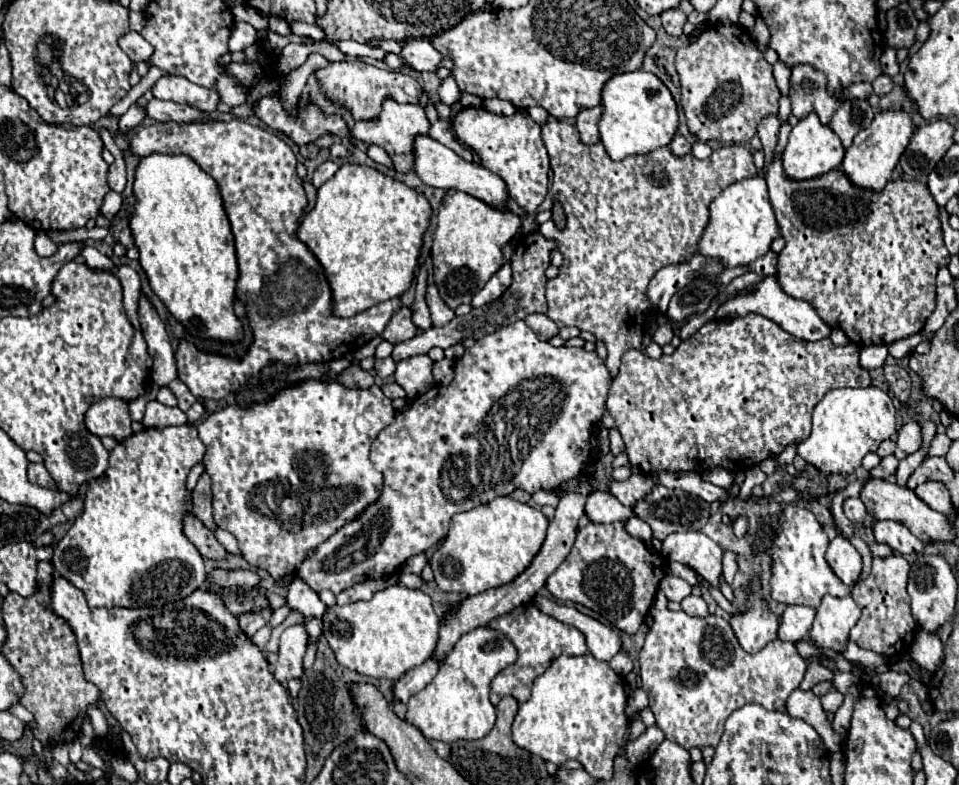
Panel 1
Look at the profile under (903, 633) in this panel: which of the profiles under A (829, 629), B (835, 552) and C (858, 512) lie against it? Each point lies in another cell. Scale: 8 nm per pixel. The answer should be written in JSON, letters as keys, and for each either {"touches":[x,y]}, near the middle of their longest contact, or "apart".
{"A":{"touches":[858,617]},"B":{"touches":[867,576]},"C":"apart"}

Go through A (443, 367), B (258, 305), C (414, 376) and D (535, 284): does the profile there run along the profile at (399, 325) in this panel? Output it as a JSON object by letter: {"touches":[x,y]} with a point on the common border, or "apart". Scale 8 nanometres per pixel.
{"A":"apart","B":{"touches":[390,319]},"C":"apart","D":{"touches":[405,340]}}

